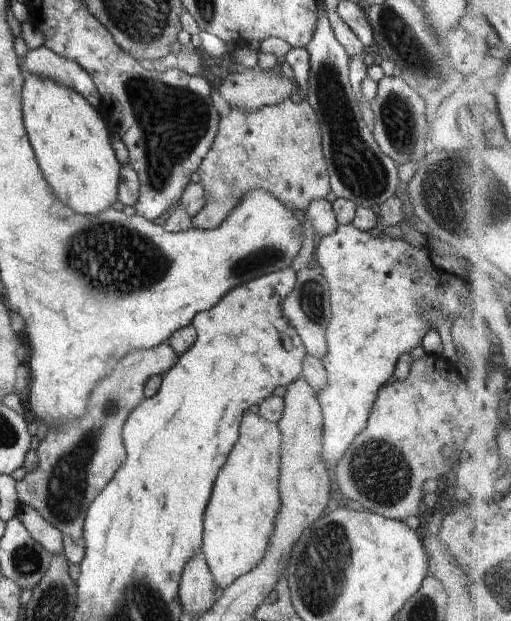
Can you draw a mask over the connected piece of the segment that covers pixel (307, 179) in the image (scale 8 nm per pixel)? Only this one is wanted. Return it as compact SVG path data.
M303 96L301 103L295 103L289 97L277 105L265 106L255 112L231 109L230 115L220 118L215 141L197 171L204 186L206 204L195 217L192 217L193 228L200 230L218 228L242 200L242 196L254 189L268 191L291 211L300 209L305 212L311 201L325 200L327 194L332 191L330 177L323 153L319 120L306 97Z

